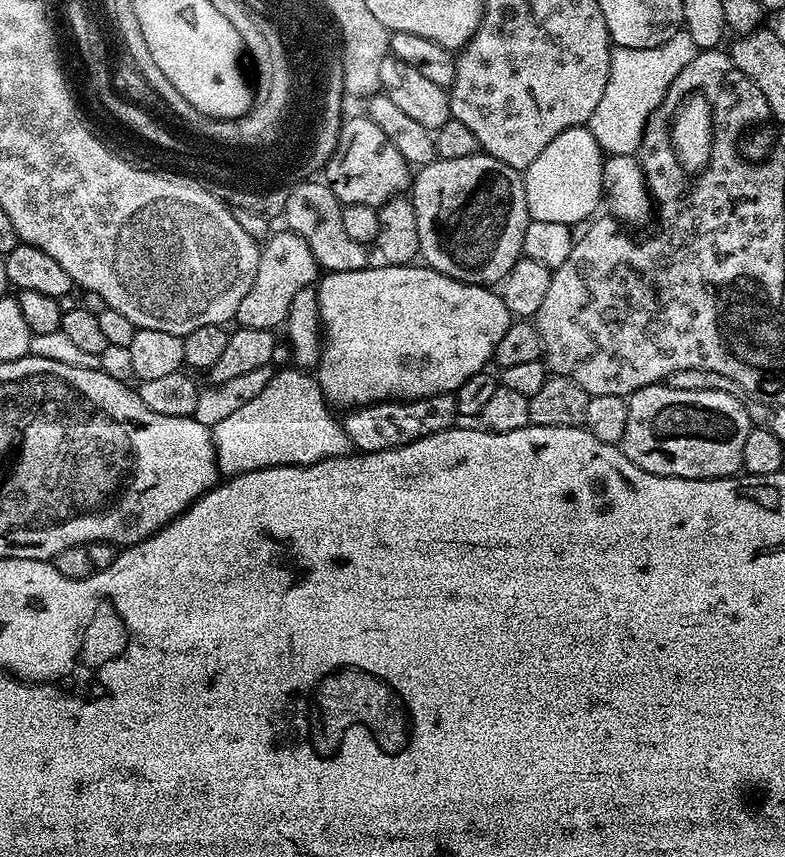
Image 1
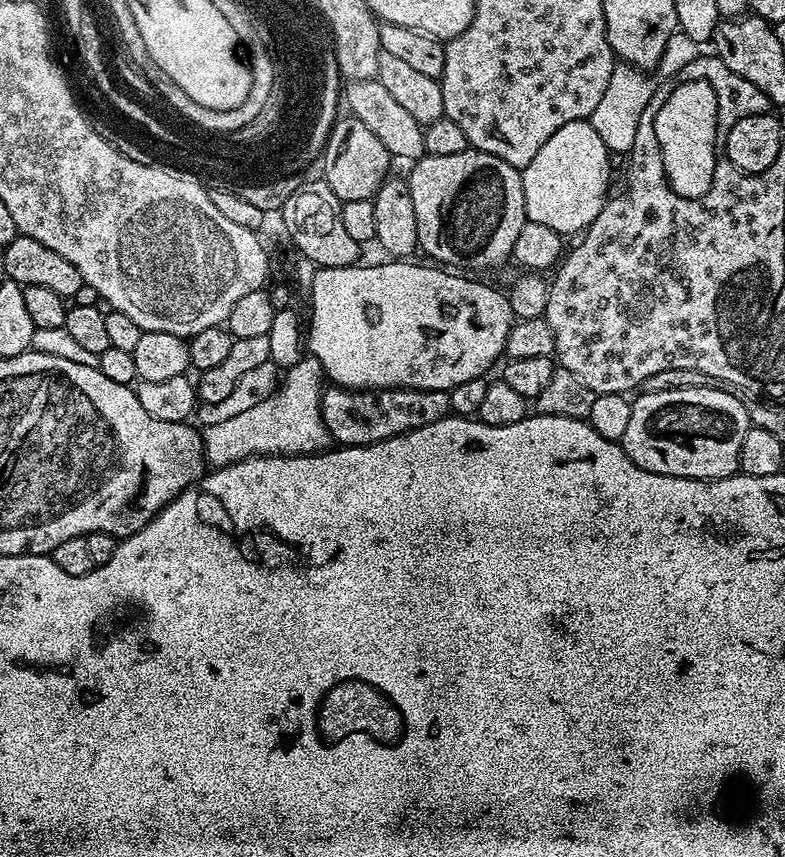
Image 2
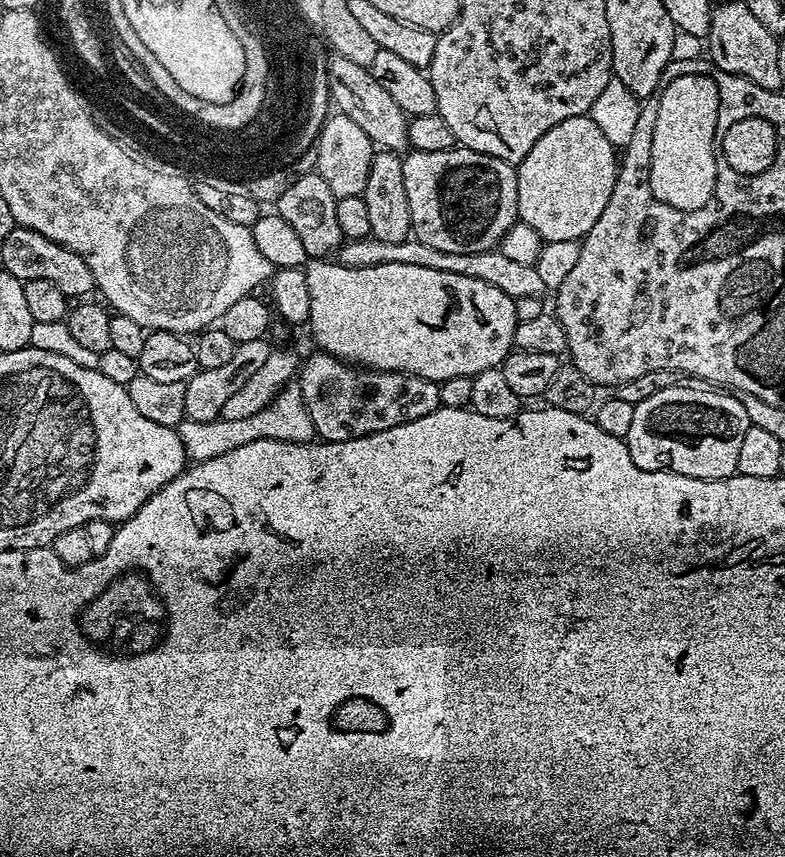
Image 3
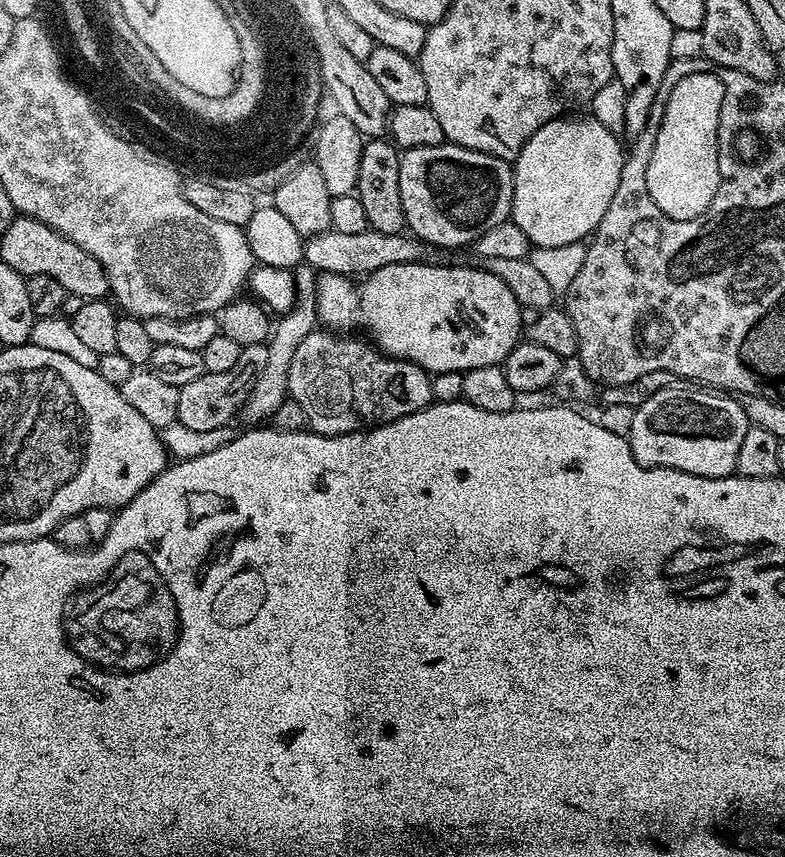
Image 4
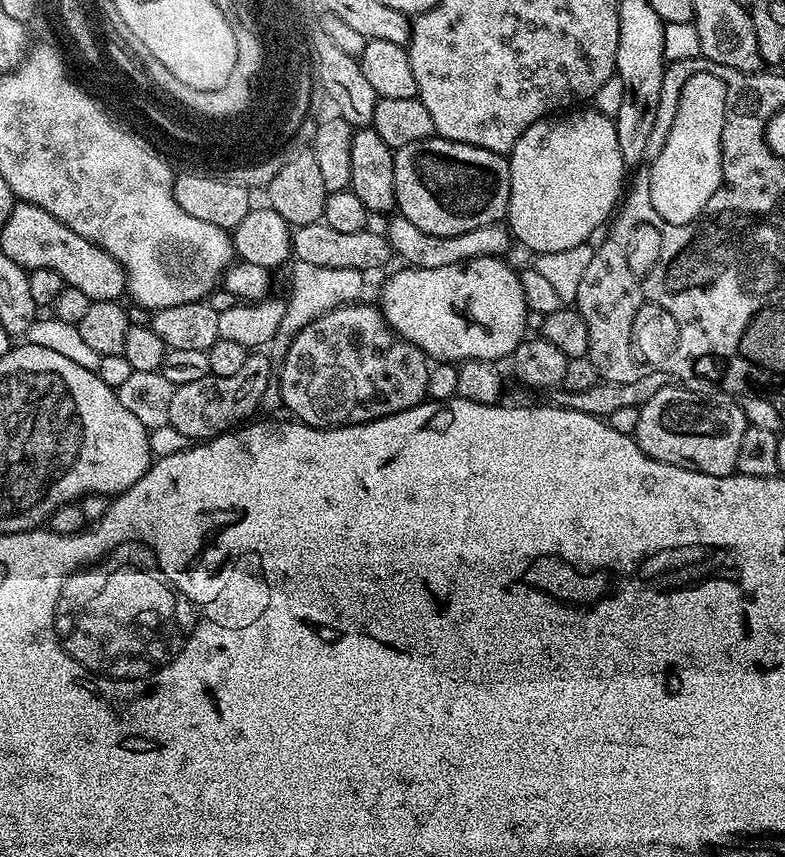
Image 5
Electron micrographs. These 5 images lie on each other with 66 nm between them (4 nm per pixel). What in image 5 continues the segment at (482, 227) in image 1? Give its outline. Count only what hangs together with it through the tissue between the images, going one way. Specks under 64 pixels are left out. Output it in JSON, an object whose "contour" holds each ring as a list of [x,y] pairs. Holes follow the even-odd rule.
{"contour":[[[433,138],[410,142],[394,152],[394,190],[399,215],[406,217],[426,234],[460,235],[487,224],[501,223],[508,215],[510,174],[507,159],[499,152],[459,144],[453,140]]]}

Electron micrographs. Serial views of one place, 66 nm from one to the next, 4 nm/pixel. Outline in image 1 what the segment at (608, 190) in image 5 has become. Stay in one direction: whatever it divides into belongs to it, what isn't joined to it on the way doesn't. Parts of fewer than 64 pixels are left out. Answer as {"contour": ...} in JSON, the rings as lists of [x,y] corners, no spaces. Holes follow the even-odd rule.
{"contour":[[[587,127],[571,128],[558,134],[558,138],[554,138],[554,142],[550,142],[550,146],[546,146],[546,150],[542,150],[542,154],[538,154],[538,158],[534,158],[534,162],[530,162],[530,166],[523,169],[529,217],[538,222],[558,222],[569,226],[576,226],[580,223],[583,225],[593,215],[591,212],[599,204],[601,207],[605,159],[605,153],[600,149],[598,142],[592,137]]]}

